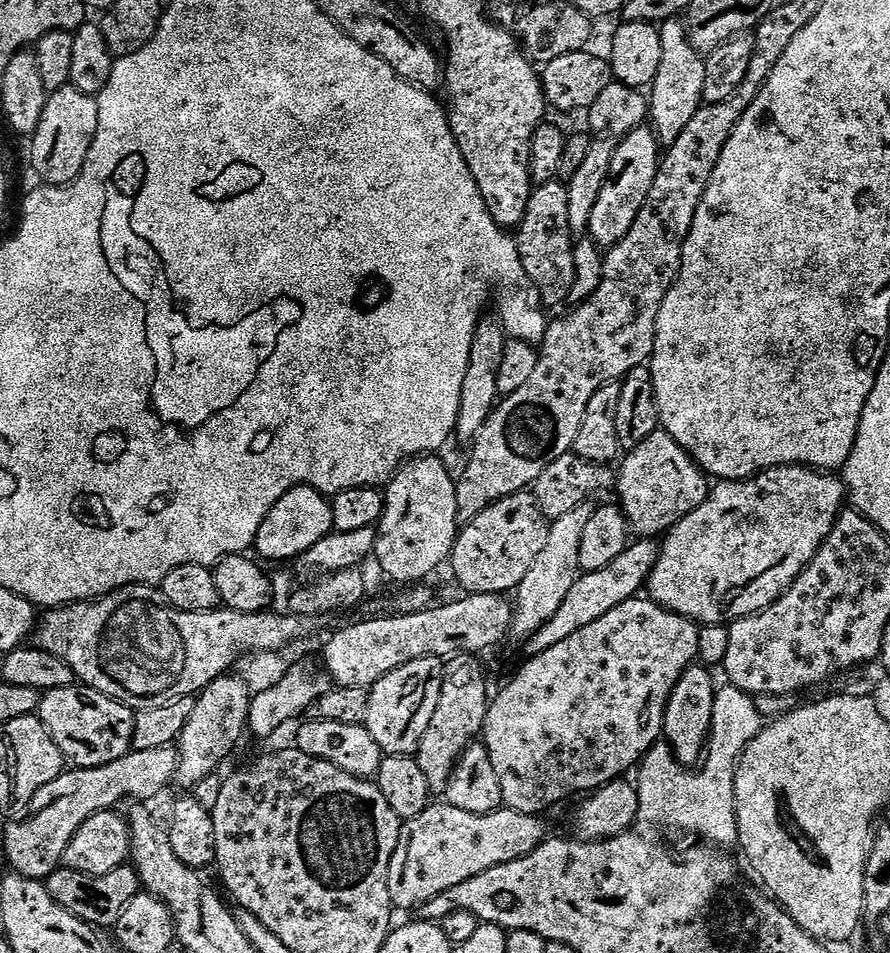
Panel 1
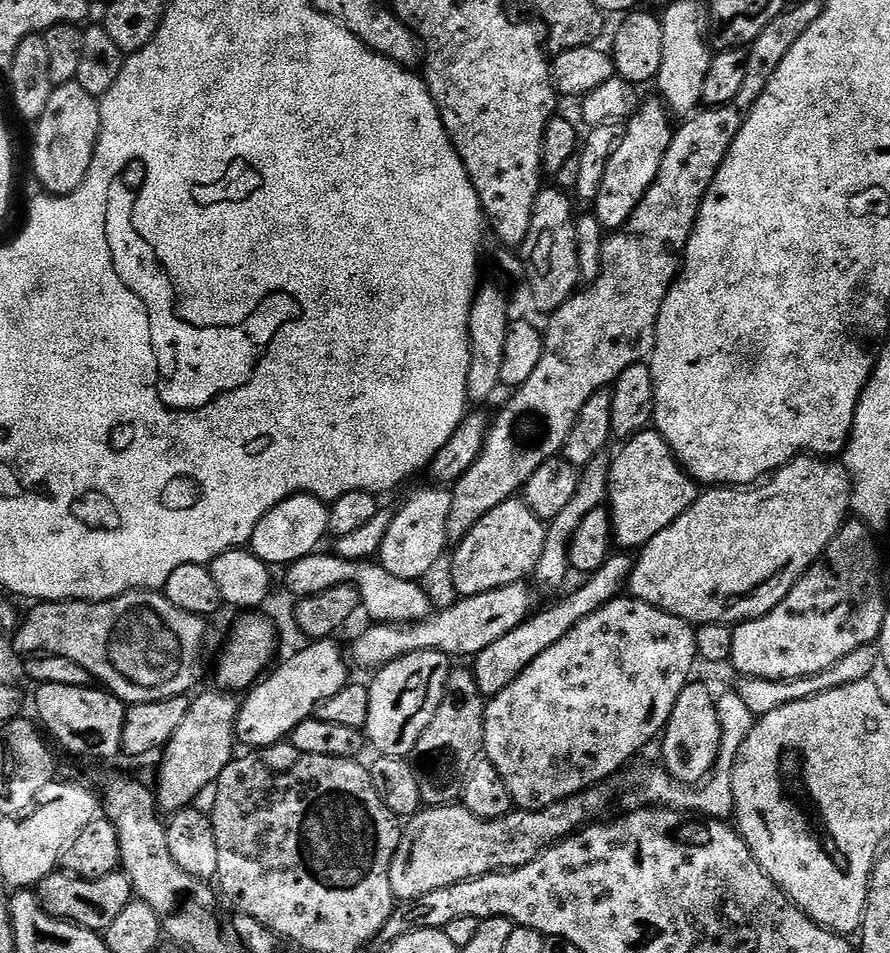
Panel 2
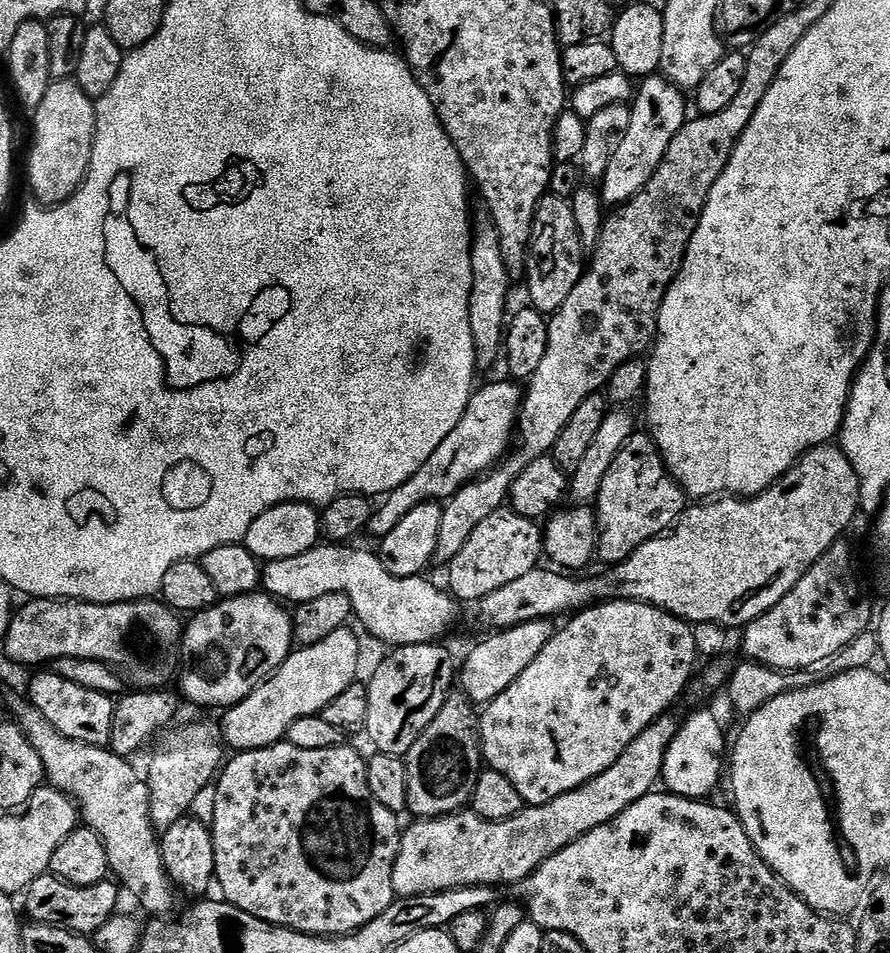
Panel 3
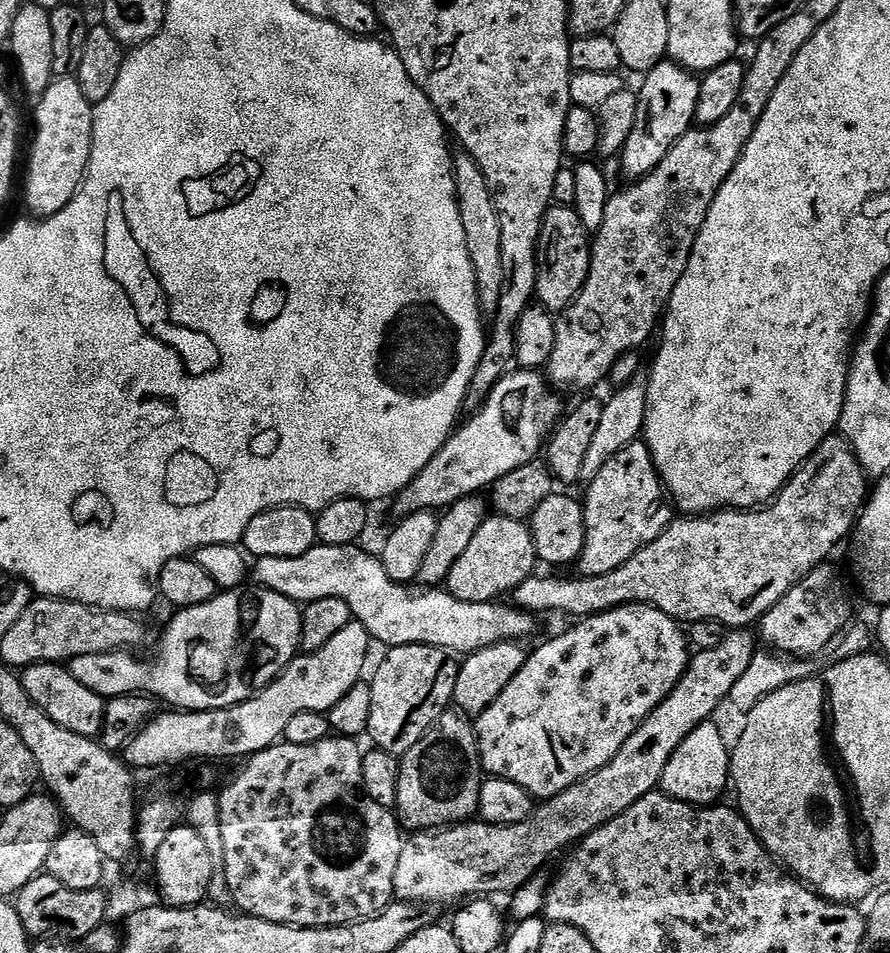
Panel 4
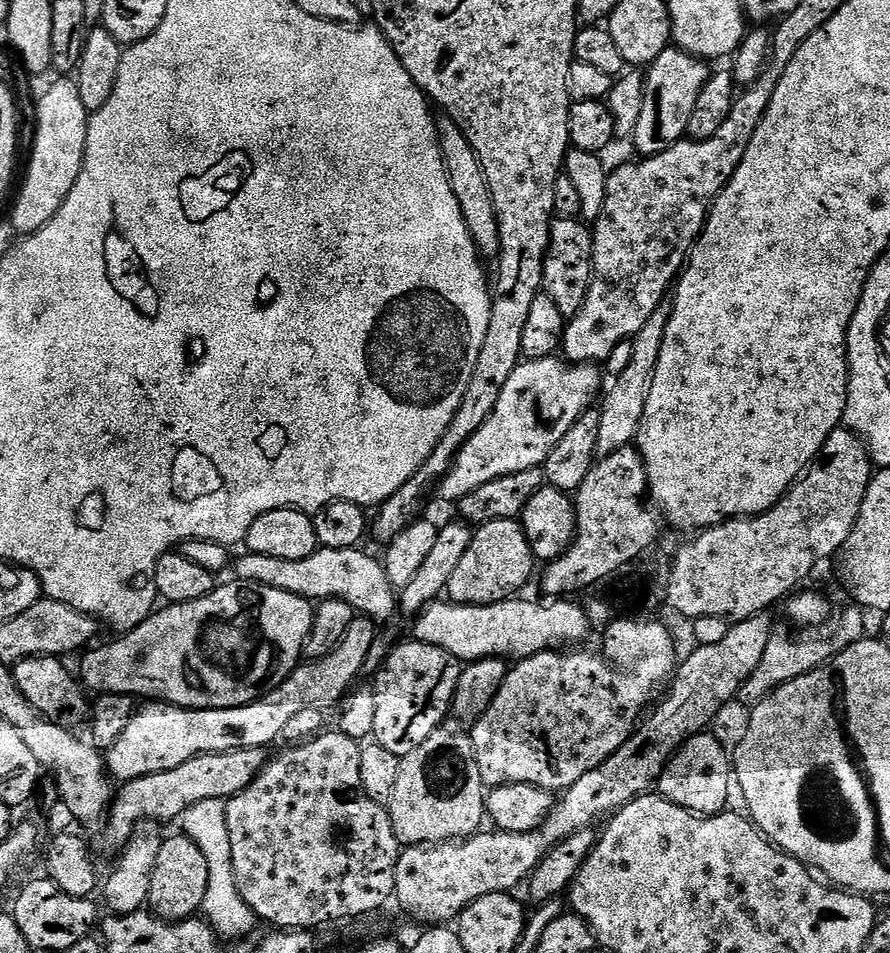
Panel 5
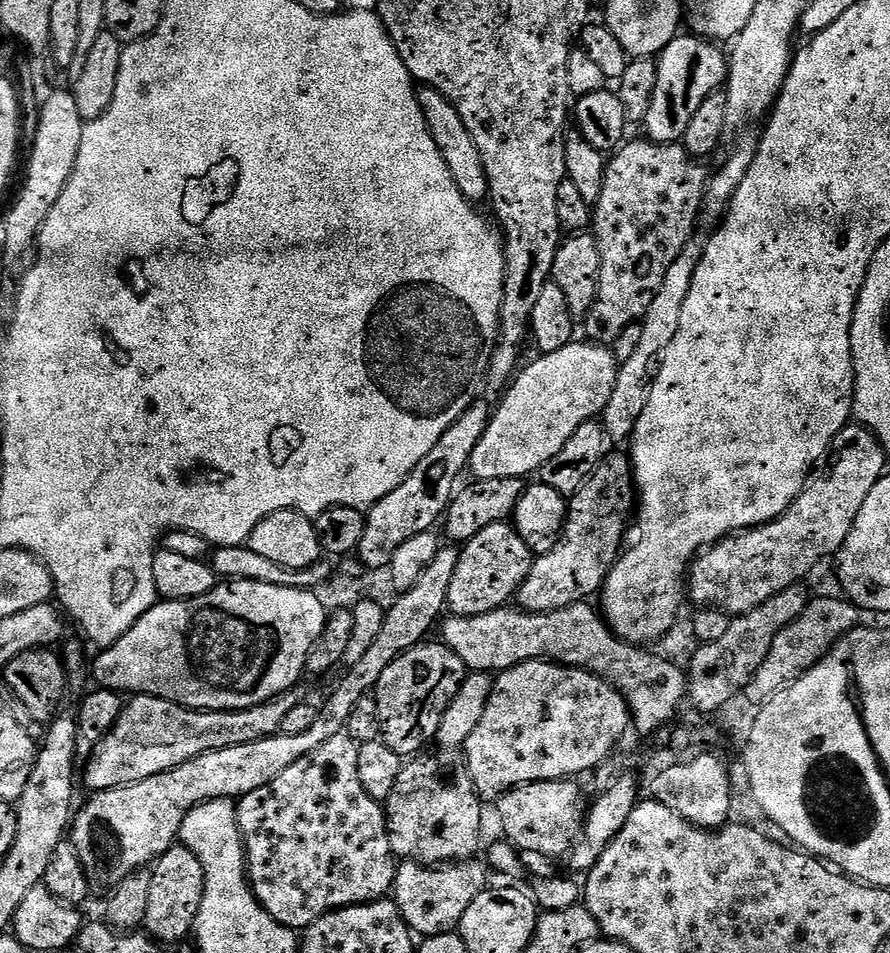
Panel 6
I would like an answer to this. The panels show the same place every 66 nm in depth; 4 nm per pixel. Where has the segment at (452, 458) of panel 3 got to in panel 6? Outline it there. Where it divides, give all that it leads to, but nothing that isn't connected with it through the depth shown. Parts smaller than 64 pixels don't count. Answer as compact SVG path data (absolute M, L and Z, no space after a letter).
M573 340L560 350L543 353L538 356L538 360L515 375L503 393L504 401L493 411L486 434L482 434L478 446L472 451L470 472L473 472L476 480L509 480L515 476L528 478L531 472L532 475L539 473L540 467L550 462L550 458L554 458L554 454L558 454L562 446L566 446L570 434L574 434L574 430L578 430L582 422L597 419L607 409L620 377L610 364L609 349L605 345L583 343Z

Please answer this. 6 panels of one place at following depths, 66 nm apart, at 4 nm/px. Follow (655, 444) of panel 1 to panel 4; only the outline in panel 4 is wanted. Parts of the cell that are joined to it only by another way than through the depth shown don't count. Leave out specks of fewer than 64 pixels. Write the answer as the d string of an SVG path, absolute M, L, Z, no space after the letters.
M637 438L631 444L617 447L609 455L606 466L598 470L593 480L587 481L586 488L588 493L582 496L586 518L586 546L578 561L578 572L581 576L610 574L610 570L618 570L622 562L630 562L630 558L634 558L638 550L654 542L654 538L661 536L672 525L674 505L660 480L658 470L654 466L654 458L643 439Z

